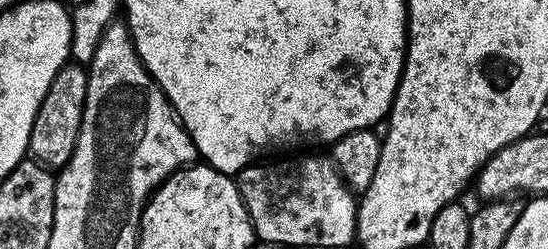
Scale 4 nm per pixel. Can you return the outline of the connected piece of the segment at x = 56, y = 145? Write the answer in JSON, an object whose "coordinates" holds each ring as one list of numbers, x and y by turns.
{"coordinates":[[75,61,66,62,56,73,56,77,52,77,52,85,48,85,48,93,44,93,44,101,40,101,36,121,32,121,32,133,28,148,29,158,51,169,61,169,68,165,76,141,80,137,80,125,84,117,84,101,87,97,87,68]]}

